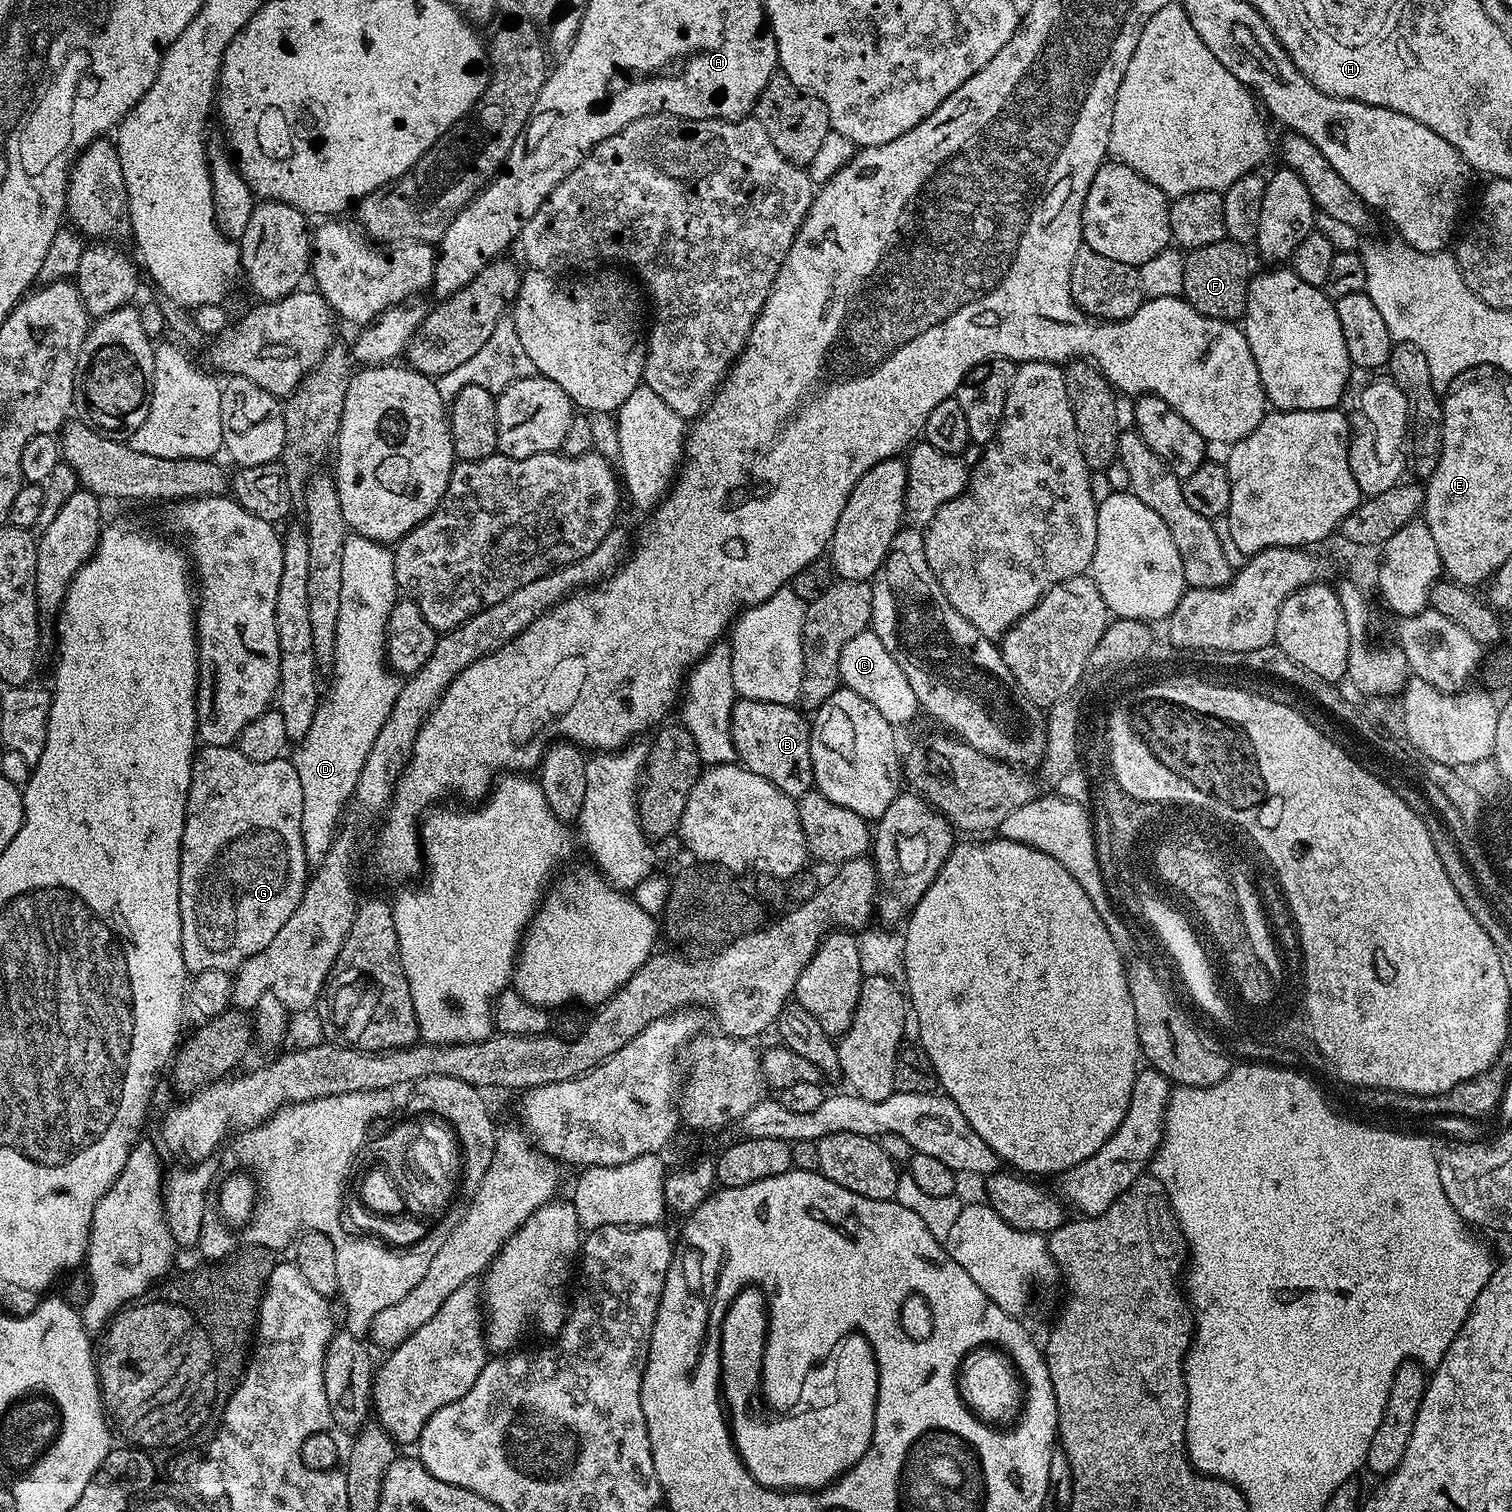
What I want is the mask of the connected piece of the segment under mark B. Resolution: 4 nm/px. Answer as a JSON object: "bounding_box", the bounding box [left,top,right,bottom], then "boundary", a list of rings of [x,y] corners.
{"bounding_box":[732,699,813,798],"boundary":[[[737,699],[732,711],[732,737],[736,760],[758,778],[766,778],[782,794],[799,798],[813,791],[812,759],[810,758],[809,717],[799,707],[774,702]]]}

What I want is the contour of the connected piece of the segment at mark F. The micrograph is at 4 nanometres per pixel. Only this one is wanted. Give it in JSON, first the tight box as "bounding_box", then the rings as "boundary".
{"bounding_box":[1182,238,1250,321],"boundary":[[[1227,238],[1218,242],[1210,242],[1210,246],[1198,246],[1191,249],[1184,257],[1184,269],[1182,270],[1183,299],[1187,300],[1190,306],[1194,306],[1194,310],[1198,310],[1198,314],[1206,314],[1210,318],[1218,318],[1219,320],[1243,321],[1250,279],[1248,251],[1249,249],[1245,245],[1239,244],[1237,240]]]}

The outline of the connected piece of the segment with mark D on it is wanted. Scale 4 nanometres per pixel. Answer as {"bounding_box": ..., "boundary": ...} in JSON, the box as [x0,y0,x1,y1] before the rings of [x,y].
{"bounding_box":[290,535,401,870],"boundary":[[[348,535],[342,553],[342,602],[338,602],[338,634],[330,669],[332,689],[329,692],[327,689],[314,714],[314,722],[310,722],[310,730],[306,730],[306,738],[299,740],[295,745],[296,753],[290,756],[302,781],[302,842],[306,862],[312,870],[322,866],[330,850],[332,838],[338,831],[338,821],[354,794],[354,786],[358,786],[362,766],[366,766],[366,754],[370,754],[370,746],[374,746],[378,730],[382,730],[386,718],[390,718],[390,710],[394,710],[394,702],[400,693],[401,677],[389,669],[384,654],[390,610],[397,599],[393,549],[365,536]]]}

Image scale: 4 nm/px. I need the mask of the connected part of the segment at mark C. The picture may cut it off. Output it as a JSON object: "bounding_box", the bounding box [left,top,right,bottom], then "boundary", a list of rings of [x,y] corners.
{"bounding_box":[840,630,921,726],"boundary":[[[871,630],[854,634],[854,638],[850,638],[842,648],[840,682],[843,687],[854,690],[854,694],[862,694],[862,698],[866,698],[866,702],[870,702],[870,706],[874,706],[874,710],[878,710],[878,714],[882,714],[882,718],[886,718],[886,722],[893,726],[910,723],[916,712],[921,711],[918,698],[914,698],[914,689],[910,687],[906,674],[902,674],[902,666],[894,662],[890,650],[882,646]]]}

